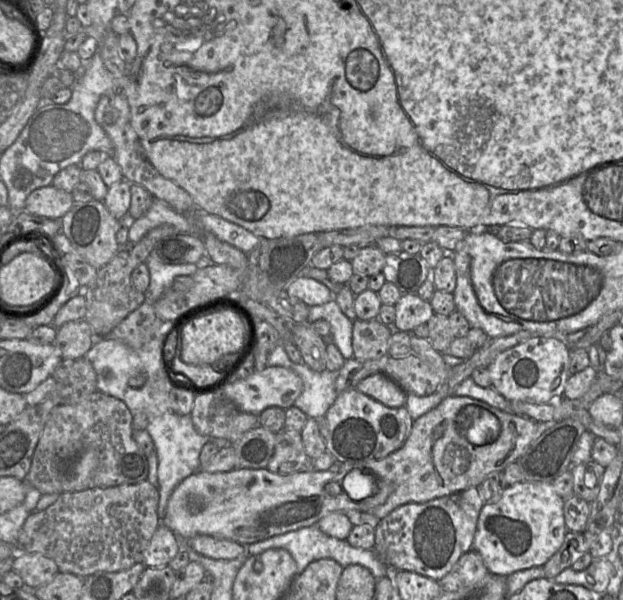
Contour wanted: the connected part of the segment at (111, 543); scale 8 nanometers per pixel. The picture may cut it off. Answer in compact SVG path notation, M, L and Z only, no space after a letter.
M146 480L137 484L120 485L107 488L88 488L78 492L63 492L51 506L42 511L33 511L27 517L16 542L16 553L41 554L53 559L60 572L74 574L82 578L86 578L97 572L119 572L127 570L136 563L142 562L143 553L149 545L153 534L161 524L158 514L158 502L159 492L157 487L153 486Z

